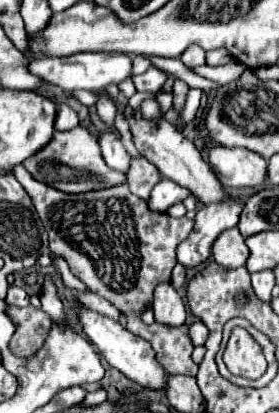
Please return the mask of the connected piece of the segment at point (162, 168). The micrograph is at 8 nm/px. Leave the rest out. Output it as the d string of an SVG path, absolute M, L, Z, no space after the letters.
M129 115L125 117L125 121L129 123L129 129L131 129L131 135L133 135L133 143L137 147L137 151L147 159L151 161L159 173L183 187L187 187L201 203L215 203L215 201L223 201L227 199L229 195L223 191L223 185L217 181L217 177L213 175L213 171L209 169L209 165L203 161L201 153L197 151L197 147L183 137L183 133L173 125L169 123L167 119L137 119L135 115Z

